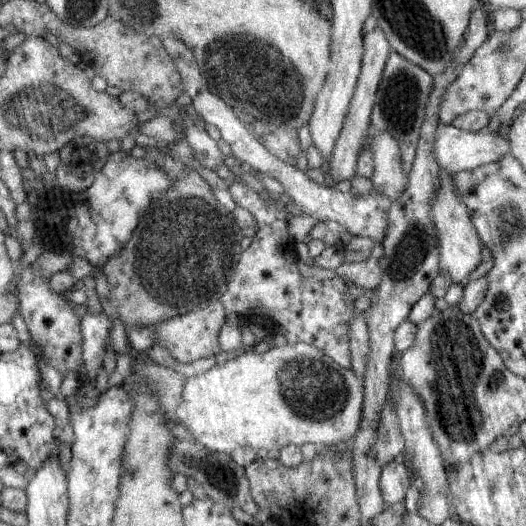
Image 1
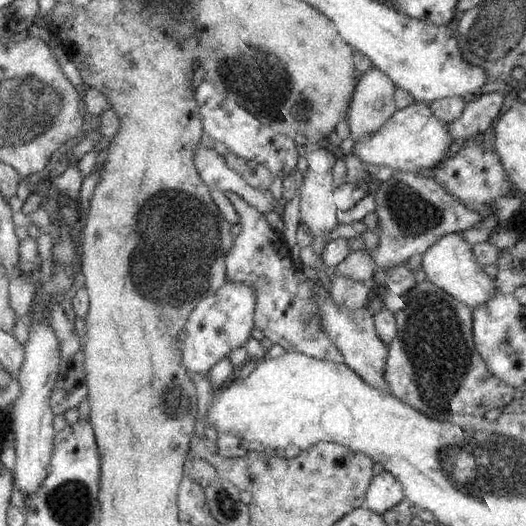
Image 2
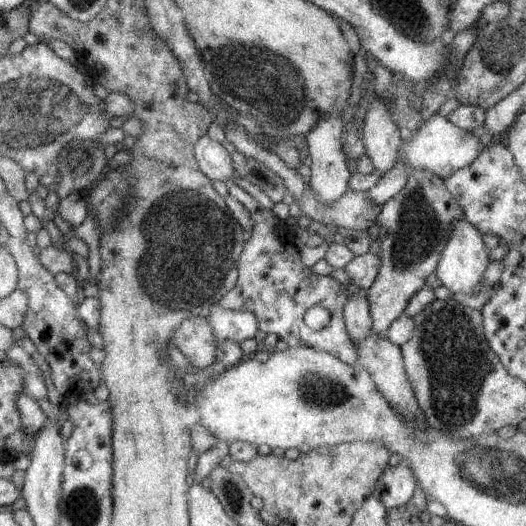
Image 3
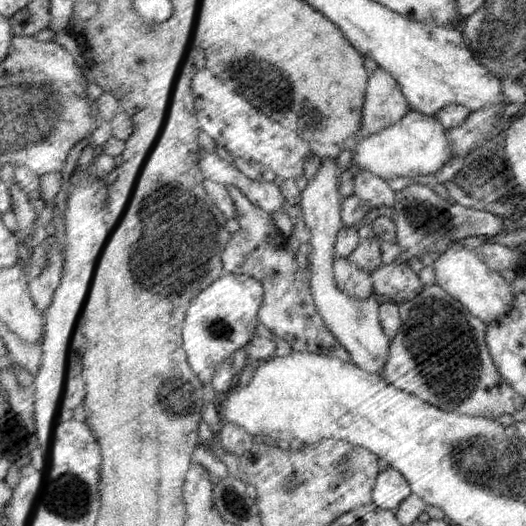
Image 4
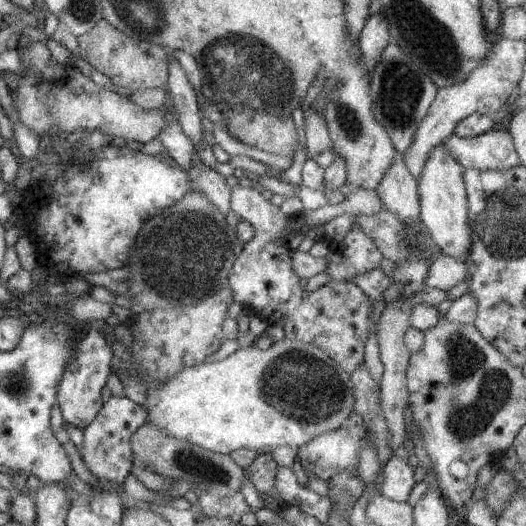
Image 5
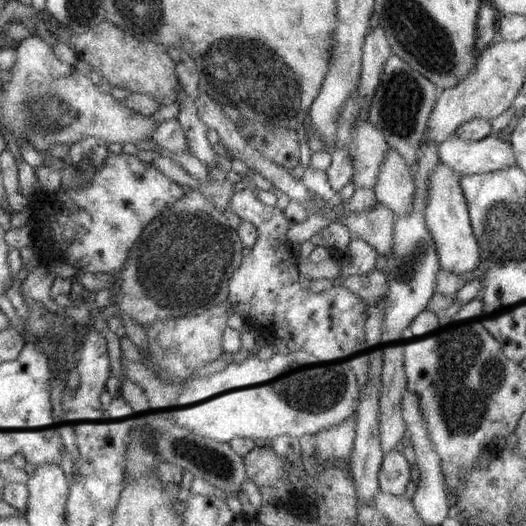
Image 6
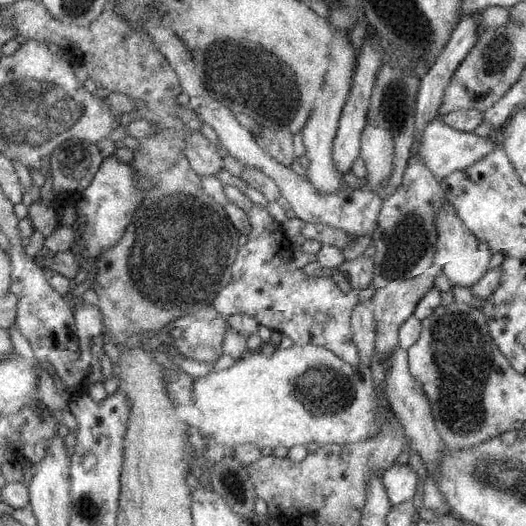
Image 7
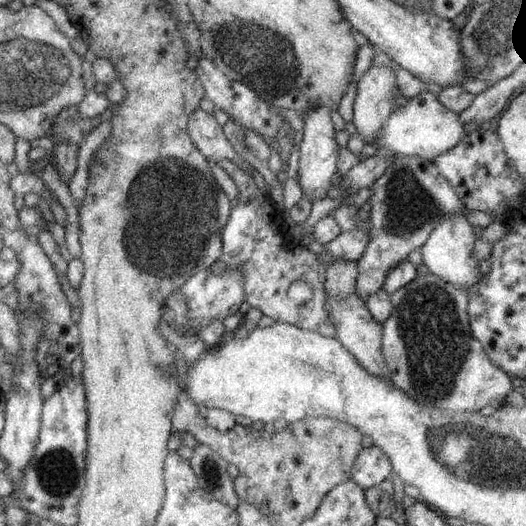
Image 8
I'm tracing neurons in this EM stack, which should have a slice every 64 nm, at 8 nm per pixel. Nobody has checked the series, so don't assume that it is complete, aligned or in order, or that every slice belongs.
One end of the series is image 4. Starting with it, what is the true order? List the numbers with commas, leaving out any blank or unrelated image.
4, 2, 8, 3, 7, 1, 6, 5

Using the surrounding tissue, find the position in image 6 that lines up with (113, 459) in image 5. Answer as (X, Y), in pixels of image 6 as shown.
(111, 448)

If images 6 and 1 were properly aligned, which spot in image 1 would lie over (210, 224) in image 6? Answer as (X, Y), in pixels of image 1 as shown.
(209, 216)

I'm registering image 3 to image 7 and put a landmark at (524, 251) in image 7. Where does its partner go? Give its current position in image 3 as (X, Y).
(518, 252)

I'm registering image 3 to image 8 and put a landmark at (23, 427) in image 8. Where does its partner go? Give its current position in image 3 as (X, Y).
(46, 464)

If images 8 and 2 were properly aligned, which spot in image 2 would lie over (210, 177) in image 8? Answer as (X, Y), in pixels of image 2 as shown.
(213, 206)

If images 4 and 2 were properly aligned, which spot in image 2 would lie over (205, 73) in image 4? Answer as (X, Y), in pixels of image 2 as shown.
(211, 78)

